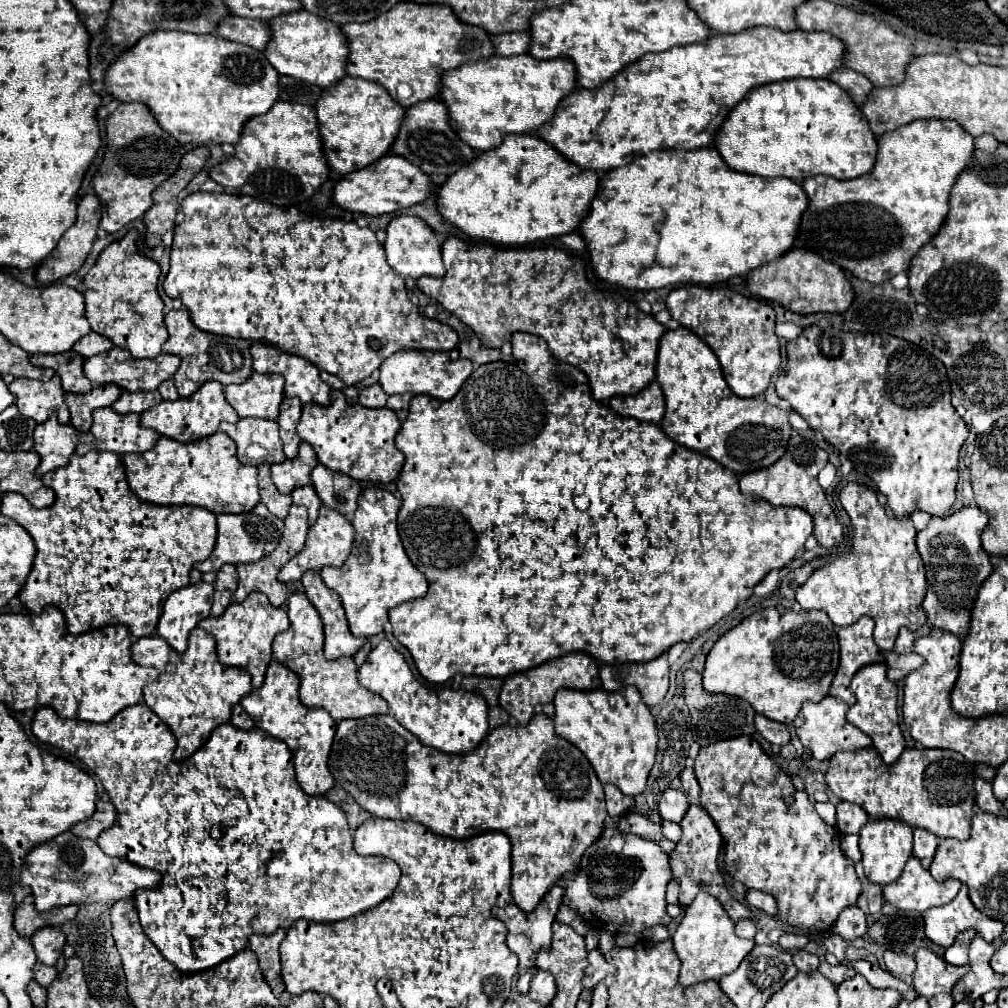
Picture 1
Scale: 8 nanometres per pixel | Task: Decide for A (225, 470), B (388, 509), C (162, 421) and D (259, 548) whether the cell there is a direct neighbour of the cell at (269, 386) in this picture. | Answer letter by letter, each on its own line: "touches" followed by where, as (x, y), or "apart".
A: apart
B: apart
C: touches (230, 404)
D: apart

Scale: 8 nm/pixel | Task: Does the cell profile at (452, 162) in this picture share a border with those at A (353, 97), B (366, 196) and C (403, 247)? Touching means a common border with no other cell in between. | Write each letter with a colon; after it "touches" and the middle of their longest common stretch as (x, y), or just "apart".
A: touches (399, 130)
B: touches (413, 164)
C: apart

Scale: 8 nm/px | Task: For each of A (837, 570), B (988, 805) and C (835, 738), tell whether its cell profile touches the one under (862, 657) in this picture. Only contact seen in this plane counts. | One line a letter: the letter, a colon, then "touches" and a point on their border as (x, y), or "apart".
A: touches (872, 632)
B: apart
C: touches (839, 698)

